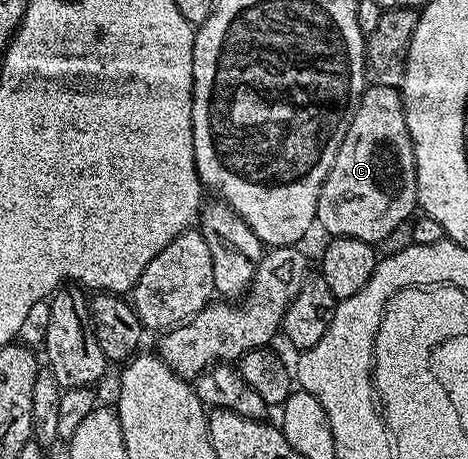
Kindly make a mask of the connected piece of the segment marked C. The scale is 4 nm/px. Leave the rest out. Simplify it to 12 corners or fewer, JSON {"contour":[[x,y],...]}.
{"contour":[[362,93],[317,224],[379,243],[418,208],[402,94]]}

